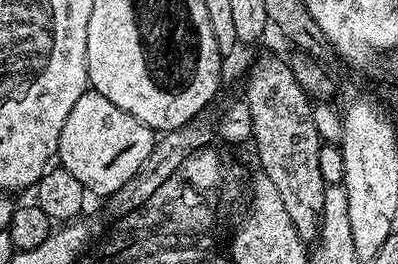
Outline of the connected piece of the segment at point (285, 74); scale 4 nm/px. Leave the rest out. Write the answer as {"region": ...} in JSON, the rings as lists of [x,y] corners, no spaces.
{"region":[[[264,54],[248,74],[248,95],[252,121],[251,141],[256,142],[259,169],[278,188],[287,215],[294,222],[298,236],[307,244],[315,243],[322,224],[322,196],[325,183],[318,169],[321,148],[318,128],[314,128],[313,99],[298,84],[296,74],[287,61]]]}

